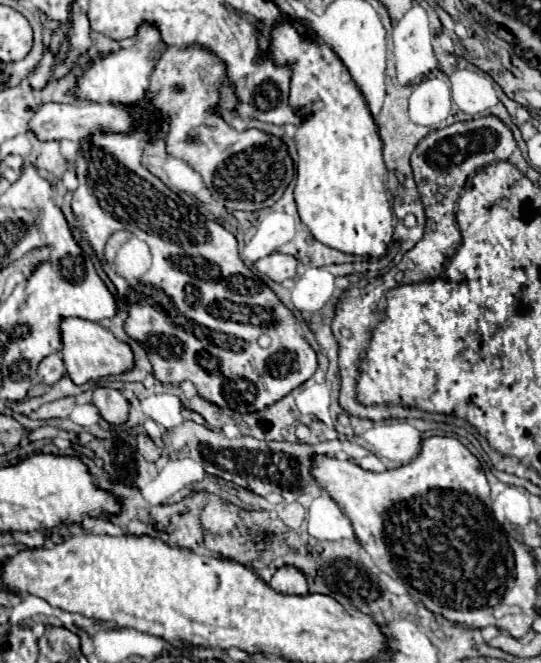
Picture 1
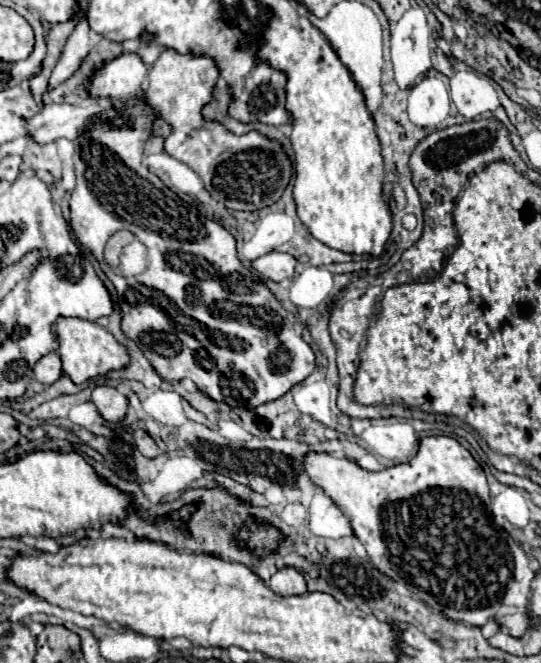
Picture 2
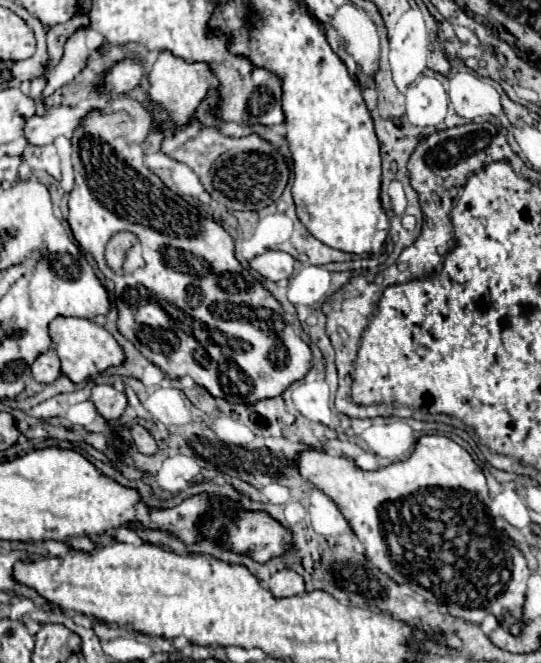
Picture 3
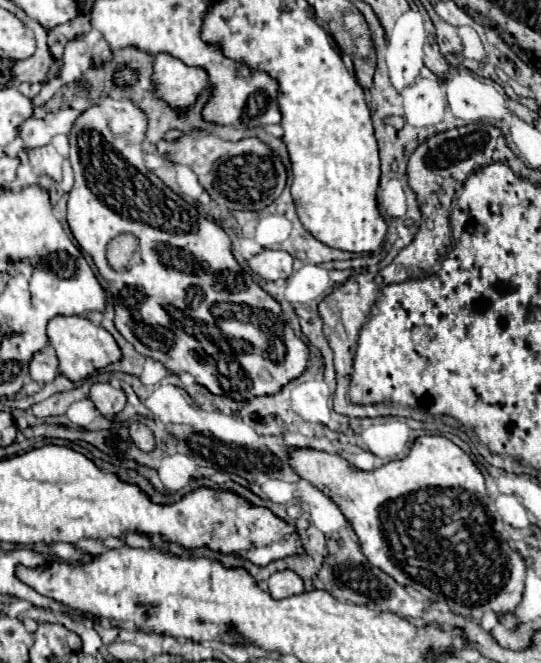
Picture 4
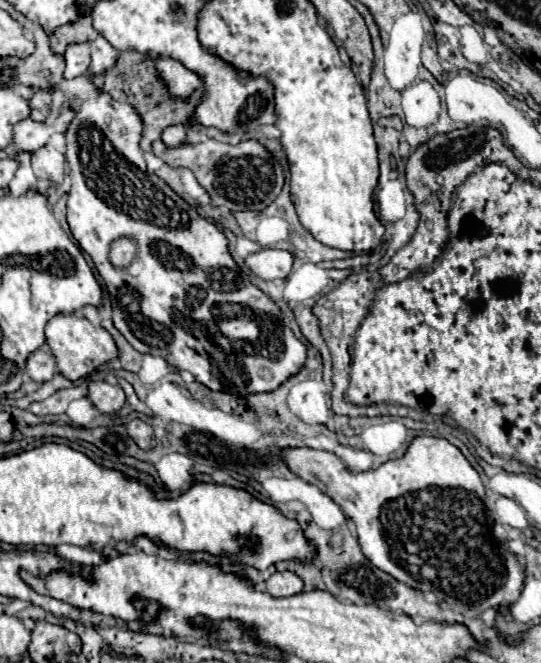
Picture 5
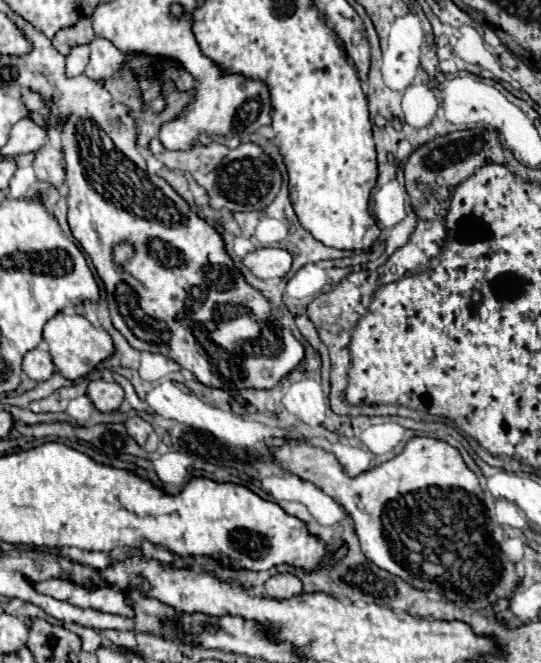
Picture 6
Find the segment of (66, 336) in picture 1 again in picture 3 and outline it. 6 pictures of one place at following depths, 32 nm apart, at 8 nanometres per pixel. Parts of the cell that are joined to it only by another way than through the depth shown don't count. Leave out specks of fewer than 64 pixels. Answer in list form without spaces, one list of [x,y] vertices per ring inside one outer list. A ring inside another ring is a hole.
[[[58,316],[50,324],[50,334],[56,344],[56,354],[62,362],[62,374],[68,376],[74,384],[86,382],[86,380],[94,378],[96,374],[102,374],[108,368],[120,366],[126,362],[126,354],[124,354],[122,346],[114,340],[114,336],[106,328],[94,324],[92,320]]]

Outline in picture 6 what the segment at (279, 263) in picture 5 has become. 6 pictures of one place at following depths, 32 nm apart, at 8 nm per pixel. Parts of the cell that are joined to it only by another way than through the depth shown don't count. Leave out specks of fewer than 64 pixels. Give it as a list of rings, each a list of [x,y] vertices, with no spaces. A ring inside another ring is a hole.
[[[258,248],[244,256],[244,264],[258,278],[284,278],[290,272],[292,256],[280,248]]]

